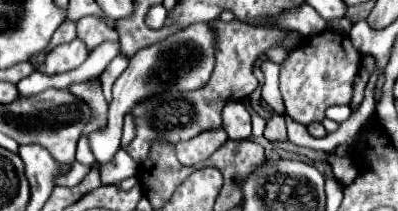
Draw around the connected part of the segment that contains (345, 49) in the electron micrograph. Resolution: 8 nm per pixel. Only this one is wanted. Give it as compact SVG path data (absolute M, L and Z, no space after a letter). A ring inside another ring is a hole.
M323 31L307 39L303 45L295 47L295 51L291 51L281 63L279 91L285 103L285 113L293 121L309 125L313 121L323 121L327 107L349 105L359 67L361 67L361 55L347 35L335 31Z

